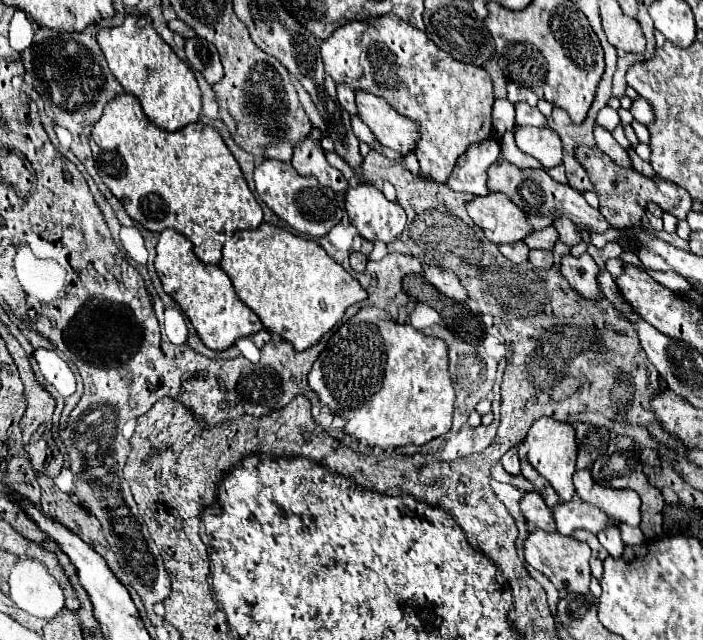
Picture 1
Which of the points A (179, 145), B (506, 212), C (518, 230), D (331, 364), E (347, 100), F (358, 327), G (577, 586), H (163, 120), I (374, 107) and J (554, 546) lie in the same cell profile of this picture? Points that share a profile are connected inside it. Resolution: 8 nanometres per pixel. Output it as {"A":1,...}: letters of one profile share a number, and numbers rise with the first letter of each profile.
{"A":1,"B":2,"C":2,"D":3,"E":4,"F":3,"G":5,"H":6,"I":7,"J":5}

